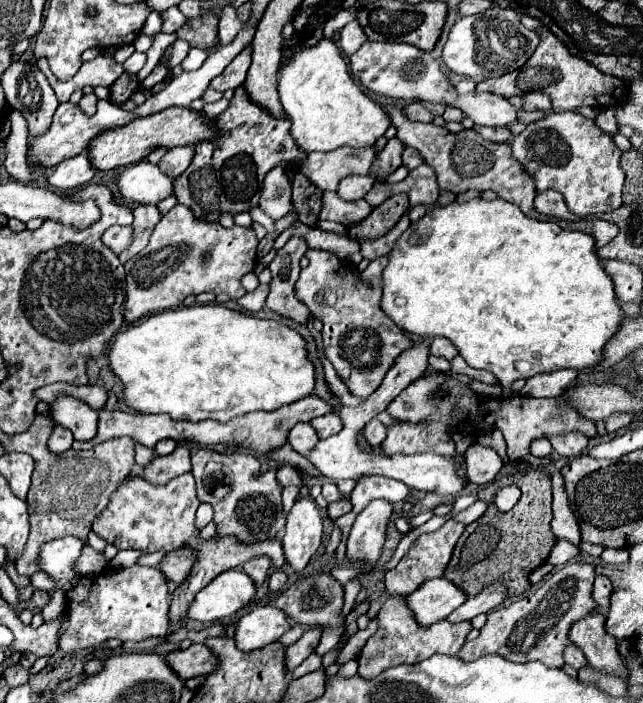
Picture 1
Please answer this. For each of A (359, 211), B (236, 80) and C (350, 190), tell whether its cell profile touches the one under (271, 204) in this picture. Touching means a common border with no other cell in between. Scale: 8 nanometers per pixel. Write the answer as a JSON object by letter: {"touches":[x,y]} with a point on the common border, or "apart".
{"A":"apart","B":"apart","C":"apart"}

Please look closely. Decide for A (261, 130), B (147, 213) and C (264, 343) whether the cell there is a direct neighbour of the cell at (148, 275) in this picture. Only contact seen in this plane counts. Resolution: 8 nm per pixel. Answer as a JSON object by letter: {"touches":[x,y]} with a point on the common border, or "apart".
{"A":{"touches":[194,216]},"B":{"touches":[148,240]},"C":{"touches":[155,313]}}

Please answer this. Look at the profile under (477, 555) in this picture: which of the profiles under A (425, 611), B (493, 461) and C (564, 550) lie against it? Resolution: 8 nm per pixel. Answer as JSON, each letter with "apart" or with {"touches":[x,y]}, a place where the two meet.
{"A":{"touches":[458,588]},"B":{"touches":[491,482]},"C":{"touches":[550,551]}}

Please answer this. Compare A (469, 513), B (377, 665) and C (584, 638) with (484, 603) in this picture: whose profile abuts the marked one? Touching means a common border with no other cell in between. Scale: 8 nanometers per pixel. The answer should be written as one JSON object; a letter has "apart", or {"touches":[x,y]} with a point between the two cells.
{"A":"apart","B":{"touches":[457,621]},"C":"apart"}

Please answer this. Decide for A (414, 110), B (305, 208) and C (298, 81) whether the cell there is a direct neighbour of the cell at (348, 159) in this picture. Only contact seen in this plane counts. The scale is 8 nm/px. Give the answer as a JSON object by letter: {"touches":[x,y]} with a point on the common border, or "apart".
{"A":"apart","B":{"touches":[309,180]},"C":{"touches":[339,147]}}

